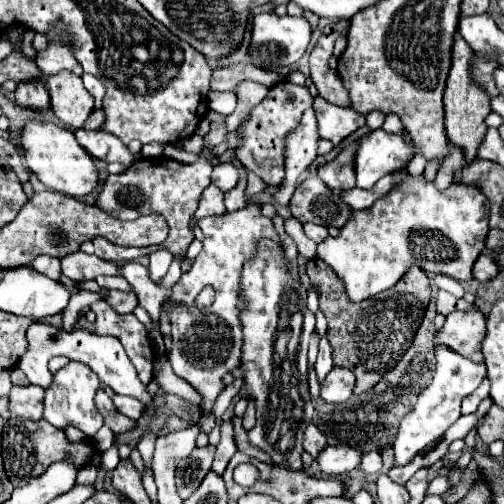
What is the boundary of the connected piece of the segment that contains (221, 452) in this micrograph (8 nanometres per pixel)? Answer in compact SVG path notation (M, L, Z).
M227 419L221 425L221 441L217 445L217 455L215 455L215 461L213 461L213 471L217 471L221 475L225 471L225 467L227 467L227 463L231 461L231 457L235 455L235 451L237 451L235 427L233 427L233 421Z

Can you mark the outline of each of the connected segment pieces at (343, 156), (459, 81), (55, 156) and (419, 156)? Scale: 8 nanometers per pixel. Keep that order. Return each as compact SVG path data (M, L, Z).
M345 147L343 151L339 151L339 155L317 167L317 175L319 179L323 179L323 183L327 183L329 189L351 189L355 187L355 173L353 173L353 147Z
M455 33L453 47L451 47L451 71L449 71L447 85L445 85L445 95L443 95L445 129L447 129L447 139L453 145L463 147L467 163L477 157L477 147L479 147L479 143L481 143L481 139L487 131L485 117L491 113L487 95L483 95L481 87L475 87L475 83L471 83L471 59L473 59L471 47L463 41L463 37L459 33Z
M29 119L25 121L25 127L21 131L21 147L27 167L39 177L45 187L73 197L81 197L93 191L97 183L97 167L93 165L91 155L77 143L73 131L57 127L55 123L41 123L37 119Z
M417 151L417 153L413 155L413 159L409 161L409 165L407 165L407 171L409 171L411 175L421 175L421 173L425 171L425 165L427 165L427 159L423 159L423 153Z

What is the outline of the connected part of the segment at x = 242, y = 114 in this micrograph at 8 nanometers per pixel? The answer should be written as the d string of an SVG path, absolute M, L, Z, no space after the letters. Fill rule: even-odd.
M243 81L237 85L235 89L237 93L237 109L229 115L227 119L227 132L235 131L237 125L247 117L247 113L251 111L251 107L255 107L259 101L265 99L265 95L269 93L269 87L261 85L261 83L255 83L255 81Z

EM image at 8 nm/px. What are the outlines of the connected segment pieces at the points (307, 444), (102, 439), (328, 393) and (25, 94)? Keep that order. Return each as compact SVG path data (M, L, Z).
M309 423L307 429L305 429L305 435L303 435L303 447L305 447L305 449L311 453L311 457L315 459L317 453L319 453L325 445L327 445L325 435L323 435L313 423Z
M101 427L101 431L92 437L93 441L95 441L97 450L101 452L106 451L111 447L111 443L115 441L115 435L113 435L113 431L109 429L109 427Z
M333 367L333 371L321 383L321 397L327 403L345 403L355 387L355 375L349 369Z
M17 83L15 101L23 107L47 109L49 107L49 93L45 89L45 83Z

